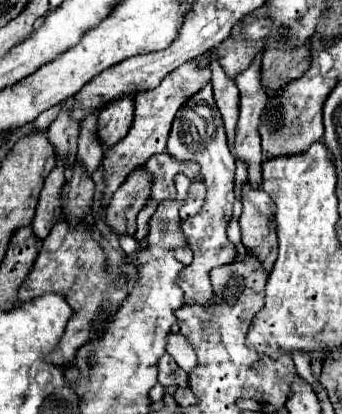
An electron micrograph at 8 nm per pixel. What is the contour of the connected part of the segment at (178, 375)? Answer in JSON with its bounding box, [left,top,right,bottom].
[158,354,190,386]

